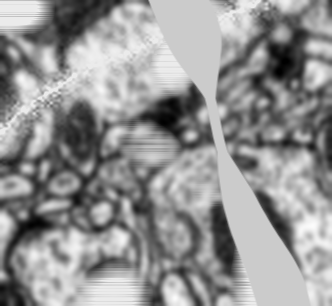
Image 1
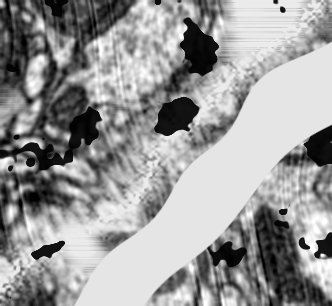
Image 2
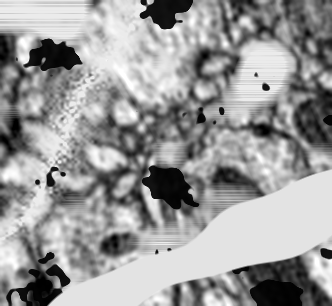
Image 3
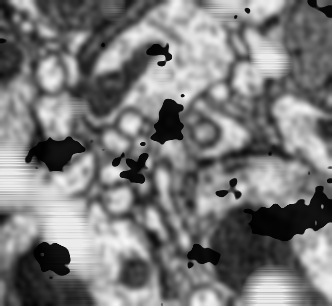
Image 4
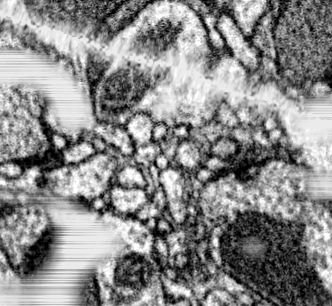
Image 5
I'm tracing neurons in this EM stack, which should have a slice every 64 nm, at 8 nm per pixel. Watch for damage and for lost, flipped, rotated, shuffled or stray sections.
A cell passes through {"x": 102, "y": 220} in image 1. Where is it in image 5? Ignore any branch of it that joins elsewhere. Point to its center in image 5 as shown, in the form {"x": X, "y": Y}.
{"x": 128, "y": 202}

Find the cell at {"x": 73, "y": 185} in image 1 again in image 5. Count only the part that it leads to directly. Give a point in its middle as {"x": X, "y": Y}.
{"x": 131, "y": 177}

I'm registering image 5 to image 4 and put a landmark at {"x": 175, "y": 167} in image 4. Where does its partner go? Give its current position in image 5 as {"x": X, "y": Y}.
{"x": 188, "y": 175}

